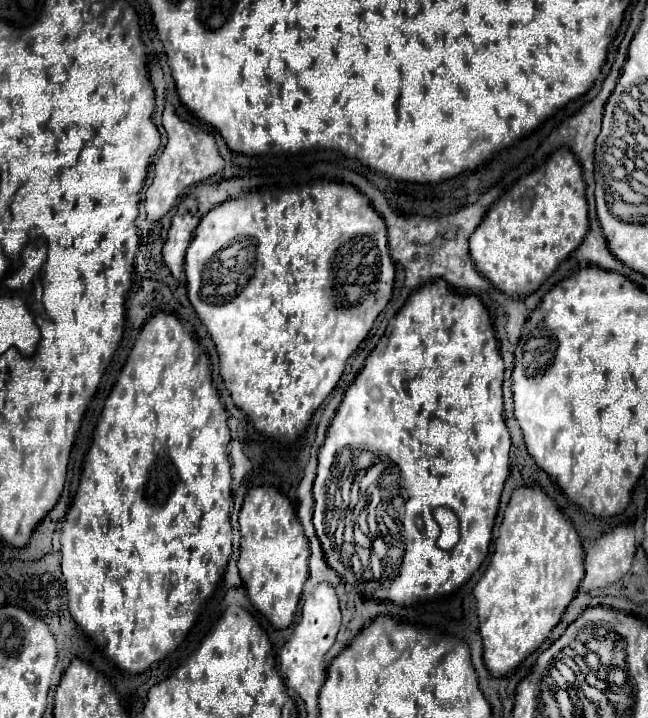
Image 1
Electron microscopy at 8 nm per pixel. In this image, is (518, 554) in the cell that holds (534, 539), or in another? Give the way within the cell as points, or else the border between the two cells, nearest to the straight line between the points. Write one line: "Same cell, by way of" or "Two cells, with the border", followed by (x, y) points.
Same cell, by way of (532, 551)

